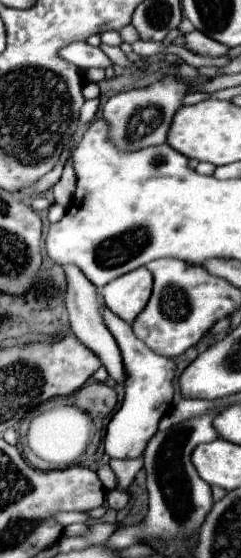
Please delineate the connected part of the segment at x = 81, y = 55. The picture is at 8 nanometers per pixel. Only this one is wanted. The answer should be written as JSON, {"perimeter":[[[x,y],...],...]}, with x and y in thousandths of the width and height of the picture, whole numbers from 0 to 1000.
{"perimeter":[[[299,73],[290,81],[257,84],[241,91],[241,99],[282,109],[307,113],[340,124],[373,124],[373,120],[456,120],[465,109],[432,99],[432,91],[415,84],[382,84],[357,73]]]}

